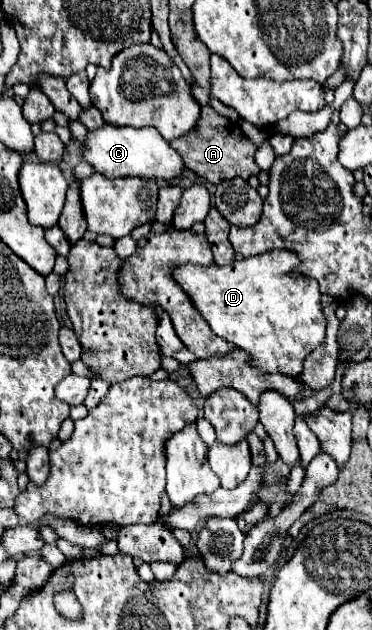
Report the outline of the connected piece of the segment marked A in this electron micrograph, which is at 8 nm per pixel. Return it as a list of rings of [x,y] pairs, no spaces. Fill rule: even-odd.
[[[210,106],[202,108],[200,120],[192,132],[172,140],[170,144],[180,152],[188,170],[192,170],[196,176],[204,178],[210,184],[220,184],[222,180],[236,176],[248,180],[250,176],[260,174],[260,166],[254,162],[254,154],[258,146],[240,130],[236,122],[218,116]]]

